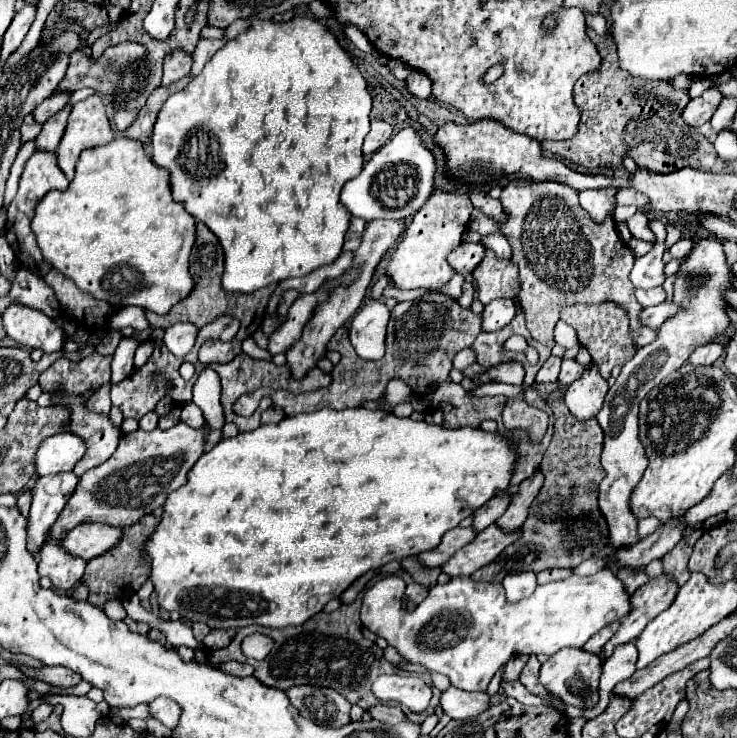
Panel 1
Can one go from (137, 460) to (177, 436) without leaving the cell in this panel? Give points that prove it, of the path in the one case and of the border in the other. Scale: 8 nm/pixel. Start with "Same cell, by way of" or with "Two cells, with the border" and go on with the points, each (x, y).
Same cell, by way of (152, 452)

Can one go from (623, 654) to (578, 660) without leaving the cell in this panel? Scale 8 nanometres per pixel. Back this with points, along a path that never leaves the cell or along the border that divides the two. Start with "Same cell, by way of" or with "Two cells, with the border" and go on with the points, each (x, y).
Two cells, with the border (563, 705), (589, 709), (595, 708), (596, 705), (598, 705), (599, 680), (602, 674), (603, 660)

